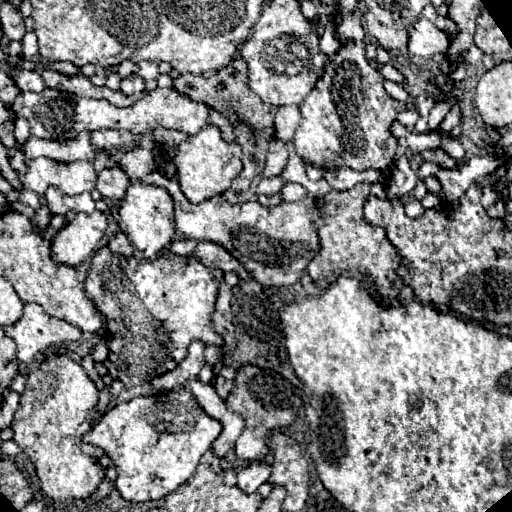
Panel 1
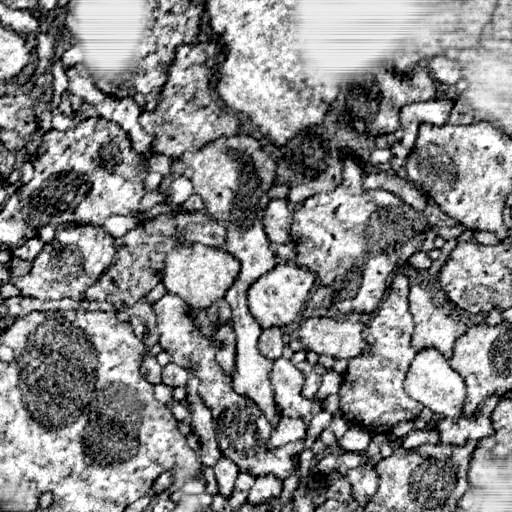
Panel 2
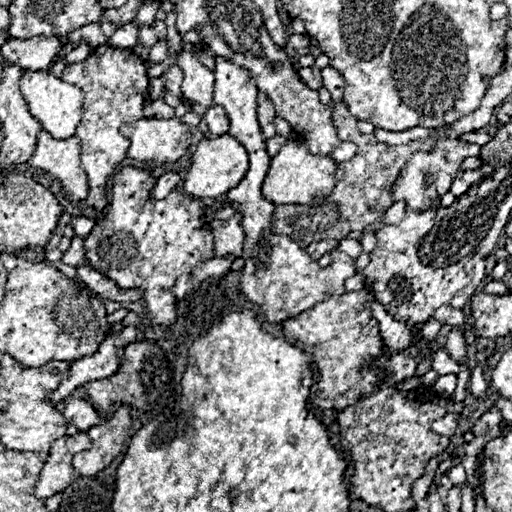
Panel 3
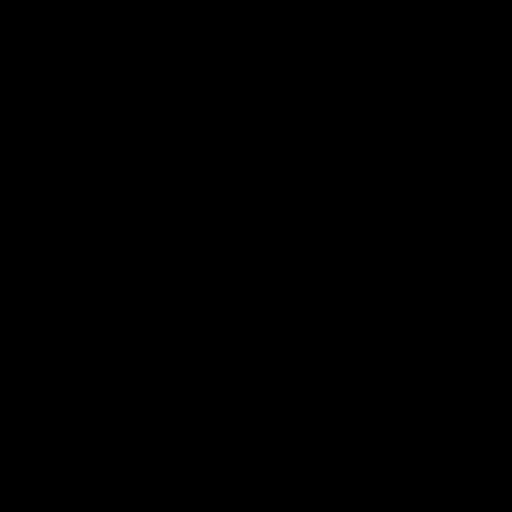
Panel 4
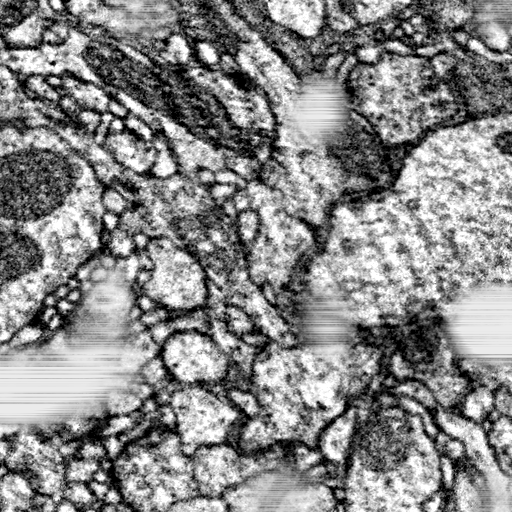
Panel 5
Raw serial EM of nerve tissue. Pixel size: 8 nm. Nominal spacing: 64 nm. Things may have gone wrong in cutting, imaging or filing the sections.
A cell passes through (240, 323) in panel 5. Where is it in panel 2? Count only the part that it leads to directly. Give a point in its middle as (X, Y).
(278, 219)

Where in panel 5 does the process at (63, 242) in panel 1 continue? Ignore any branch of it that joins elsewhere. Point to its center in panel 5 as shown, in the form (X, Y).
(203, 420)

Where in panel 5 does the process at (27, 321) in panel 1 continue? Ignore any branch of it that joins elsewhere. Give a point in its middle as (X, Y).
(246, 501)

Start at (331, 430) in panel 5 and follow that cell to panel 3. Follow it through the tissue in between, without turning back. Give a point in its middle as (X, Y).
(105, 289)

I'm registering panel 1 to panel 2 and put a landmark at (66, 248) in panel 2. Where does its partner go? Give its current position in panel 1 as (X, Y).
(298, 58)

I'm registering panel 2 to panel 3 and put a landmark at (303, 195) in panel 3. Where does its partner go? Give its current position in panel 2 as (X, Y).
(195, 258)

